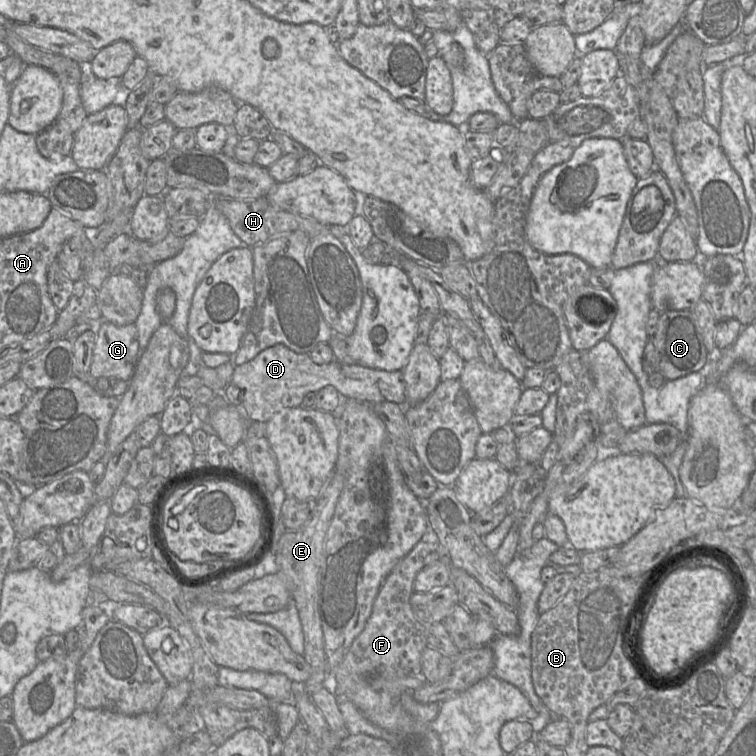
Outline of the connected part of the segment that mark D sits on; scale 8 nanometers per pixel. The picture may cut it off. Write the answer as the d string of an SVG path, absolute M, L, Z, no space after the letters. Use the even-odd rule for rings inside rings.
M276 344L260 352L252 360L234 367L230 383L240 388L243 393L241 410L248 421L268 422L275 413L284 408L299 407L305 395L317 392L326 386L333 386L343 398L353 398L358 401L376 403L389 401L406 406L405 384L402 371L386 371L360 366L358 364L344 364L337 360L319 365L314 363L309 354L299 354L283 344Z

